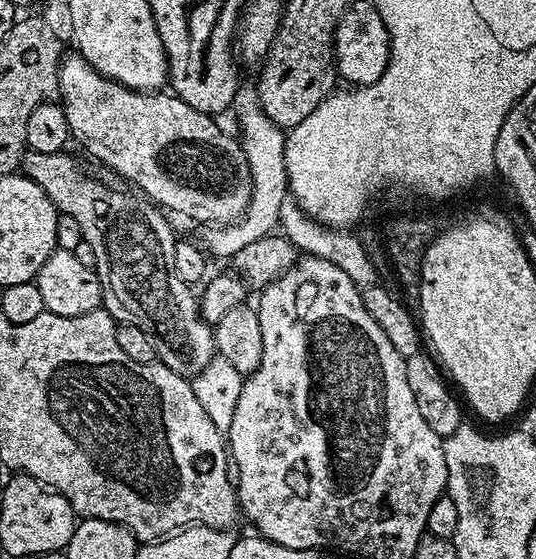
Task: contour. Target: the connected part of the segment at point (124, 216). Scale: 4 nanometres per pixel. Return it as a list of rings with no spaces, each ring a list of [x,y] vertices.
[[[69,151],[59,153],[26,152],[23,158],[24,176],[30,177],[51,199],[51,203],[61,213],[71,215],[79,223],[81,239],[91,243],[95,251],[96,271],[105,288],[105,296],[112,312],[126,325],[138,325],[153,334],[157,342],[157,356],[160,364],[166,365],[183,378],[192,379],[201,369],[207,368],[215,356],[213,325],[204,320],[194,290],[175,271],[175,243],[178,238],[169,226],[170,218],[156,204],[150,203],[136,192],[124,193],[104,185],[97,177],[84,173],[77,166]]]

